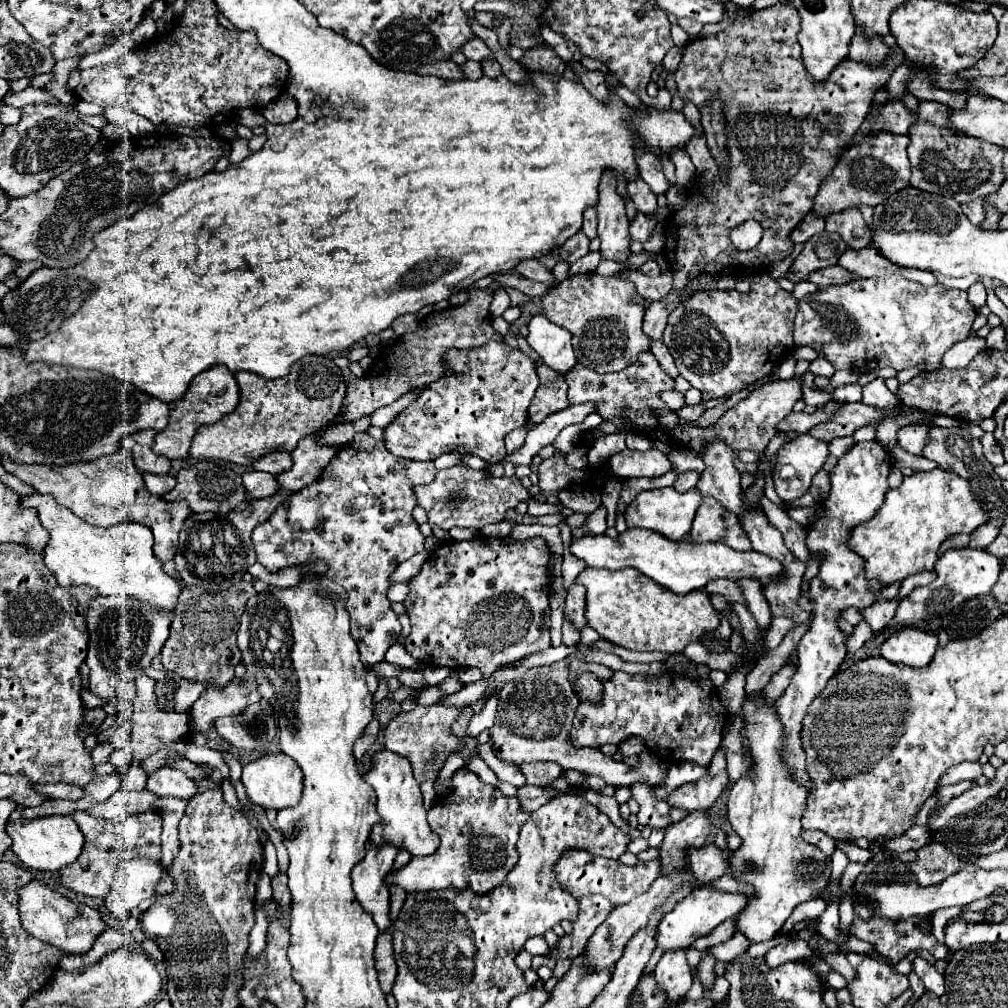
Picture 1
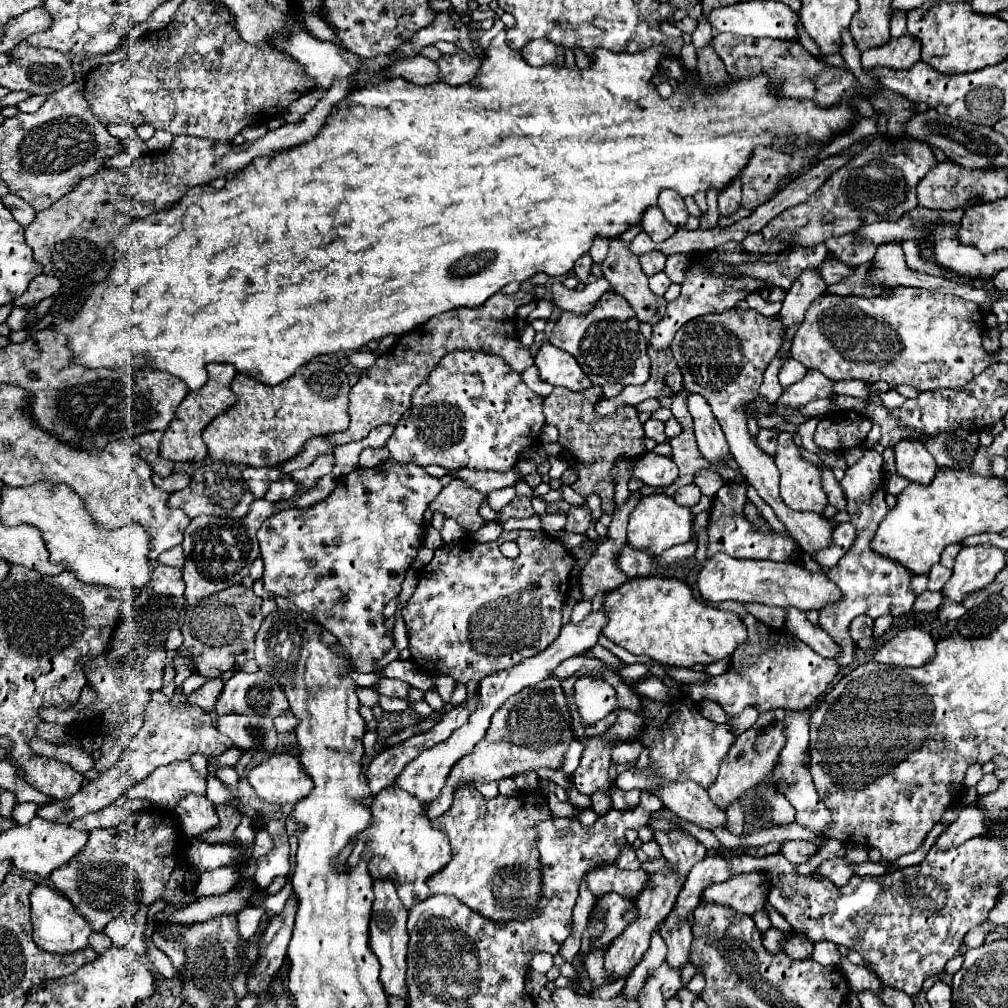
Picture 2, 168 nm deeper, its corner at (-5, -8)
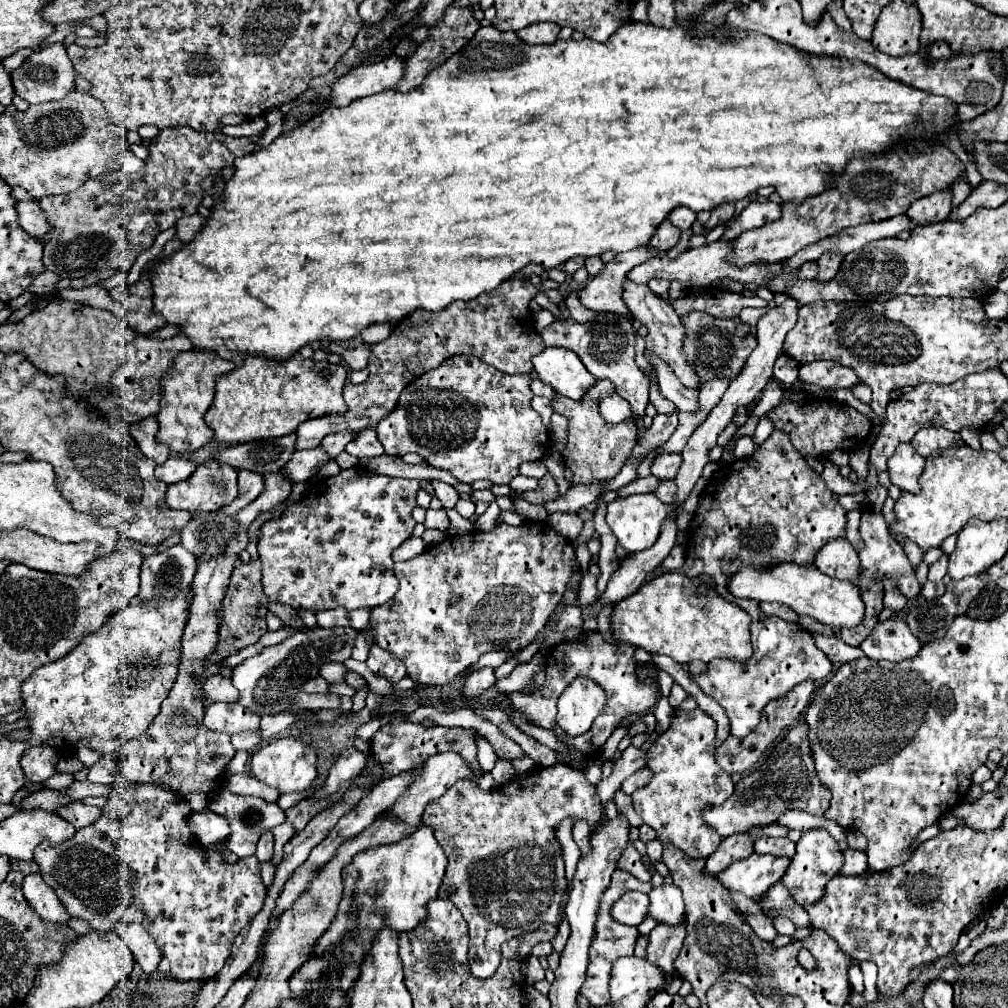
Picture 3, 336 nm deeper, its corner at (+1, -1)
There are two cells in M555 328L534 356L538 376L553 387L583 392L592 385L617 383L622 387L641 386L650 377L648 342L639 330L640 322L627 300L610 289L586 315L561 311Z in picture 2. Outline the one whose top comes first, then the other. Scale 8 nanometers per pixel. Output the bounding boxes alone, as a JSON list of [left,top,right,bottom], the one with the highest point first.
[[547,289,650,387],[534,340,592,392]]

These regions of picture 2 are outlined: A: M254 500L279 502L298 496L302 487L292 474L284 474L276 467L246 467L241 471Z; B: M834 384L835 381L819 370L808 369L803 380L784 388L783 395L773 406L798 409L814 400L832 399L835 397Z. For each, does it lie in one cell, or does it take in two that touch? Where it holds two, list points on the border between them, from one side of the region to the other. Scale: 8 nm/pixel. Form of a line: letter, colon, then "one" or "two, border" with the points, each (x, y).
A: two, border (284, 474), (268, 486), (264, 498)
B: one

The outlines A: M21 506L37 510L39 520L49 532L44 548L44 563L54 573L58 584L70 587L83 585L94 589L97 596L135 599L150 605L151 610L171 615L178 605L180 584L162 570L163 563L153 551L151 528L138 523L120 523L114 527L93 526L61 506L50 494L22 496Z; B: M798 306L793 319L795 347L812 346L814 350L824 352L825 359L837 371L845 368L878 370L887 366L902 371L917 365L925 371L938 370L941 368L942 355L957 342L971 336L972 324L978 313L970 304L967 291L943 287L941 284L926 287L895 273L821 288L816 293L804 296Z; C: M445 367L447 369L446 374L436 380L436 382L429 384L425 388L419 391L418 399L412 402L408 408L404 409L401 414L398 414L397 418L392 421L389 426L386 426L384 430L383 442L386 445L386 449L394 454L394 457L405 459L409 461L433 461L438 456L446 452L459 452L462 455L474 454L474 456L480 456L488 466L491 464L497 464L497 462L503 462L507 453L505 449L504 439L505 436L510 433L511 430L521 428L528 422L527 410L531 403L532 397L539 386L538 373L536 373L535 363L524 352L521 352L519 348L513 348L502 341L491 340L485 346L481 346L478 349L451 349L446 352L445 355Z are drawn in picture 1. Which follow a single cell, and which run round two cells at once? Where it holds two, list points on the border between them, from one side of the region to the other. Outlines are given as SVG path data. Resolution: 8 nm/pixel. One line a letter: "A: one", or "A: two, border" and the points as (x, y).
A: one
B: one
C: one

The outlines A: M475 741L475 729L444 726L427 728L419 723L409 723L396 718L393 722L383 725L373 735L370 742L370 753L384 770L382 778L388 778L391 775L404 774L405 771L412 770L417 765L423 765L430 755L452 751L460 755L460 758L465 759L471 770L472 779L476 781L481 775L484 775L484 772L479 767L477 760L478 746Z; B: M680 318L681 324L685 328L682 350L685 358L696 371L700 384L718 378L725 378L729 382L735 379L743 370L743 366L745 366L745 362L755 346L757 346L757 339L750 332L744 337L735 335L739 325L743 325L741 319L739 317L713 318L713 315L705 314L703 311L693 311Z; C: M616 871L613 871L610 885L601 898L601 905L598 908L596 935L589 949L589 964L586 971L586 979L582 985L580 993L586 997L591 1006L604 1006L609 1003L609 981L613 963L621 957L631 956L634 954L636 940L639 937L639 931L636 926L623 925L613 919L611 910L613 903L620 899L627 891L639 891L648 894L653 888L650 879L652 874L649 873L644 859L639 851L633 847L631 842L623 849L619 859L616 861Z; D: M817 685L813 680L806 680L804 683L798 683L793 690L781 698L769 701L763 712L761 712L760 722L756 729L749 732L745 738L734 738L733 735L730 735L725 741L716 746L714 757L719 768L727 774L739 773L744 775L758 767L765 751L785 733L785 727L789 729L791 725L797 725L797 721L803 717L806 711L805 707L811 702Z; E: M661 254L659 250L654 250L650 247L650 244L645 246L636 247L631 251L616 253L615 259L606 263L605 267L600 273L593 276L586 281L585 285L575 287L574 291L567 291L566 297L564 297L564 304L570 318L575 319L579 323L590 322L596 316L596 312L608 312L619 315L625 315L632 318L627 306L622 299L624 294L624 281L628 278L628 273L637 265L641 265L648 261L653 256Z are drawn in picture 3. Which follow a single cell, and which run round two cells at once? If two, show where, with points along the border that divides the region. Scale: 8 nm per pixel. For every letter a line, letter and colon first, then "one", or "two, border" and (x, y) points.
A: one
B: one
C: two, border (617, 868), (627, 870), (641, 880), (649, 882)
D: one
E: two, border (582, 286), (577, 293), (577, 298), (595, 312)

